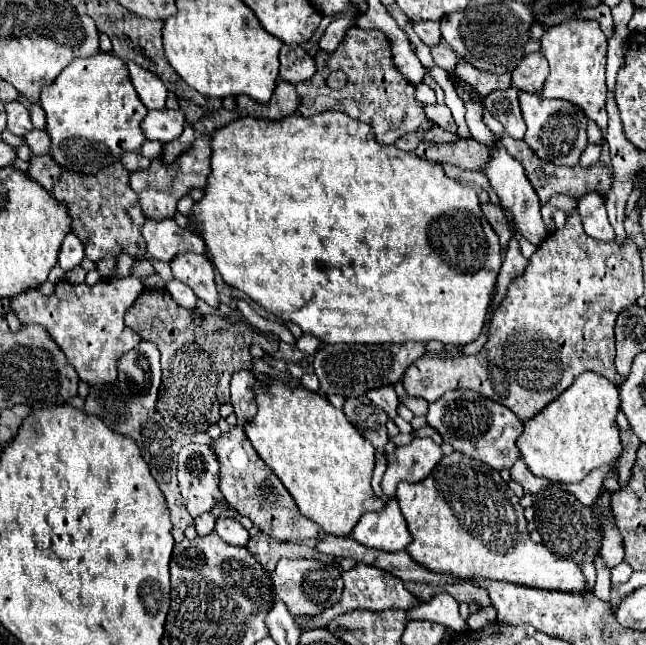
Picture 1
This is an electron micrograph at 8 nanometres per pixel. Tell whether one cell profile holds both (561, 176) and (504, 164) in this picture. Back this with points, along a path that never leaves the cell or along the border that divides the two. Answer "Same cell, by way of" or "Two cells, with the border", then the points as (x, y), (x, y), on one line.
Two cells, with the border (501, 141), (506, 151), (524, 166), (526, 177), (532, 184), (534, 191), (536, 191), (541, 204)

